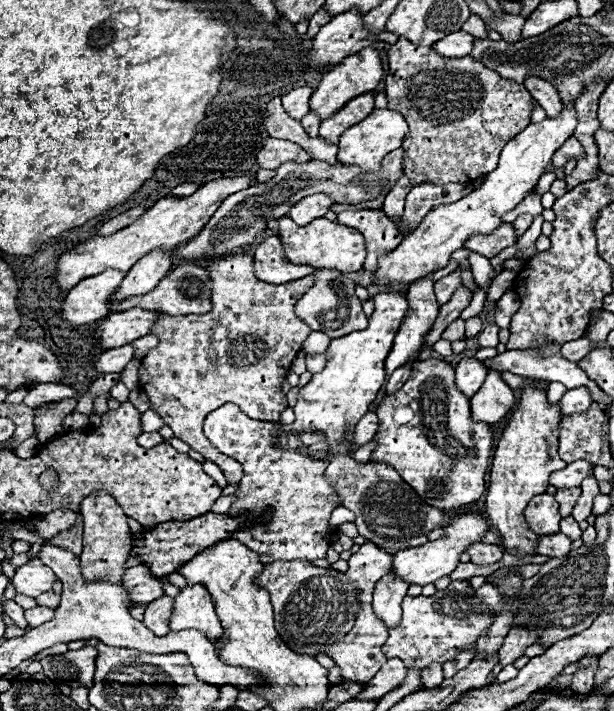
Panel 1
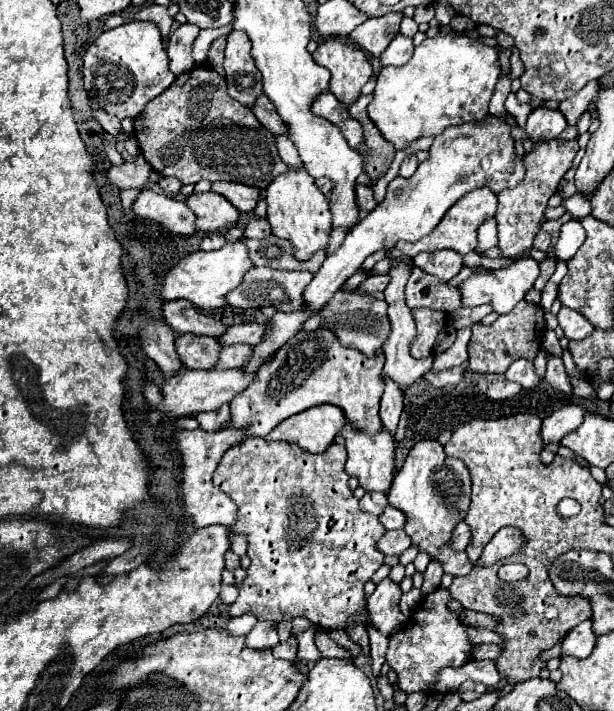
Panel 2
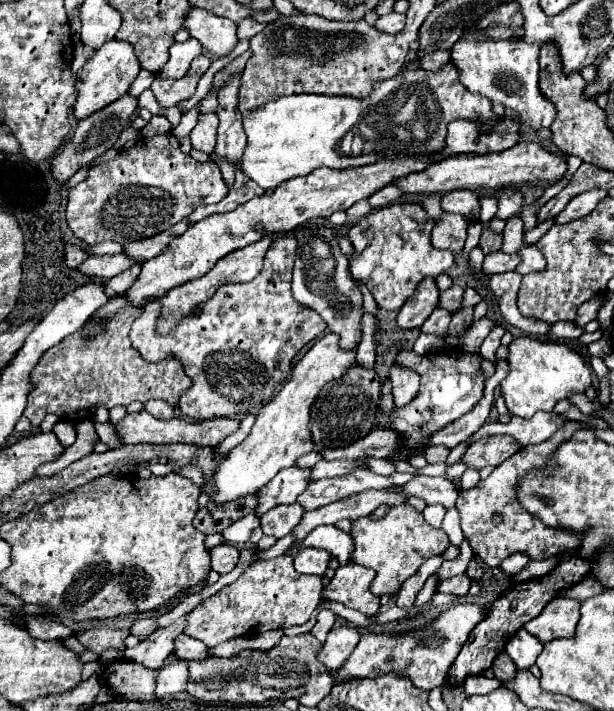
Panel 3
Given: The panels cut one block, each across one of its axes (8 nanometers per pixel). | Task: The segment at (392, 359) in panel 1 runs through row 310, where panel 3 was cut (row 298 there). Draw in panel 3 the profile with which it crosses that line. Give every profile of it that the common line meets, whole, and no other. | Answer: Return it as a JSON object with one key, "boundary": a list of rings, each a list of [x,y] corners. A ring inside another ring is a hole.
{"boundary":[[[428,276],[428,280],[422,280],[412,294],[412,300],[404,302],[404,308],[398,312],[398,326],[400,328],[420,328],[426,318],[432,314],[432,310],[438,306],[438,288],[436,280]]]}

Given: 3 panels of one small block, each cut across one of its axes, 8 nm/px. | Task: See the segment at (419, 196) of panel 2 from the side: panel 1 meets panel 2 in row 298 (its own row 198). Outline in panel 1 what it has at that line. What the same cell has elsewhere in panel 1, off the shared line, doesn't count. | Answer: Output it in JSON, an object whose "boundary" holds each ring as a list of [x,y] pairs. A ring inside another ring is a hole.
{"boundary":[[[314,194],[314,196],[306,196],[300,202],[296,202],[290,210],[288,210],[288,218],[296,220],[296,224],[310,224],[312,220],[324,216],[330,206],[334,202],[326,196],[326,194]]]}

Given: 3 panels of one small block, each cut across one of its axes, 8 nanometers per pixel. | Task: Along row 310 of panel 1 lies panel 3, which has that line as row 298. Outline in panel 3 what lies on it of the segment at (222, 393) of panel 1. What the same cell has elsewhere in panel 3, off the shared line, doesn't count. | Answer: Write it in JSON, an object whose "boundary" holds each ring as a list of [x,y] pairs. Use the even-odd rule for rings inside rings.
{"boundary":[[[280,236],[274,238],[270,244],[264,266],[260,274],[244,284],[222,284],[216,294],[206,300],[204,304],[198,304],[184,320],[180,320],[168,334],[160,334],[156,330],[156,320],[160,316],[160,302],[148,302],[138,320],[134,320],[130,328],[130,342],[136,350],[140,350],[140,356],[146,362],[158,362],[160,360],[160,340],[162,340],[162,352],[166,356],[174,356],[180,360],[184,372],[192,380],[192,386],[184,396],[180,396],[180,410],[194,418],[194,420],[208,420],[218,416],[236,416],[236,414],[248,414],[252,408],[258,408],[266,404],[272,394],[278,390],[280,384],[286,382],[288,370],[292,366],[292,358],[304,348],[310,340],[322,336],[326,332],[326,324],[320,318],[318,312],[298,304],[292,296],[290,284],[292,284],[292,268],[296,260],[296,238],[294,236]]]}

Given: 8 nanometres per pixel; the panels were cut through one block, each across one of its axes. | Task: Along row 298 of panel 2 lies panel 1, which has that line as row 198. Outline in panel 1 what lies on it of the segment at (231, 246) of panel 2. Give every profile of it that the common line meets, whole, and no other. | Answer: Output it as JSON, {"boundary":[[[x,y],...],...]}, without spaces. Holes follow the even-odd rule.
{"boundary":[[[238,176],[238,178],[222,178],[204,184],[188,198],[160,198],[152,208],[148,208],[136,222],[132,222],[128,228],[122,228],[120,232],[114,232],[112,236],[94,236],[82,244],[78,244],[72,250],[66,250],[60,254],[56,264],[56,286],[70,290],[80,280],[96,276],[108,268],[128,272],[132,264],[136,264],[142,256],[146,256],[152,248],[176,248],[182,242],[188,242],[208,220],[212,214],[220,208],[220,204],[230,196],[250,186],[250,178]]]}

